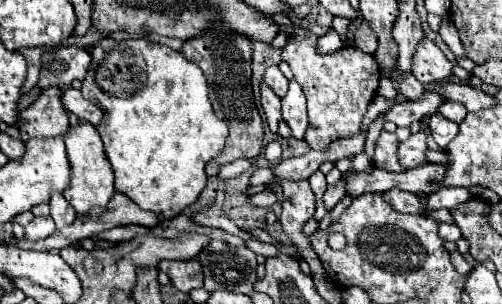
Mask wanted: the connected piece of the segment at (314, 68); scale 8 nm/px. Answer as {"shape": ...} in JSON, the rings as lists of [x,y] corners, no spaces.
{"shape":[[[290,23],[290,29],[292,29],[292,33],[288,35],[286,45],[282,47],[282,59],[294,71],[294,79],[300,83],[300,87],[302,87],[306,99],[308,99],[308,119],[310,119],[310,125],[306,129],[304,141],[312,149],[324,149],[334,139],[356,135],[360,131],[360,127],[362,127],[362,119],[366,117],[368,105],[374,99],[376,89],[378,89],[378,63],[376,63],[374,55],[364,53],[358,47],[342,47],[338,51],[322,55],[322,53],[318,53],[318,39],[320,37],[316,33],[308,31],[308,29],[300,27],[300,25],[294,25],[294,23]]]}

